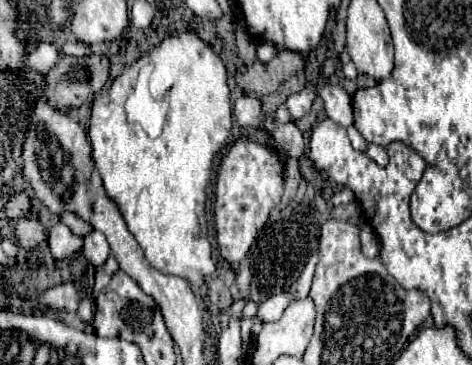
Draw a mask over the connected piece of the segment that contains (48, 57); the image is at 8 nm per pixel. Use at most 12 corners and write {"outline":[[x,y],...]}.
{"outline":[[36,40],[26,64],[46,74],[60,54],[54,44]]}

